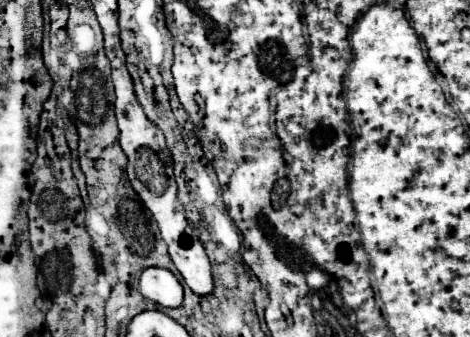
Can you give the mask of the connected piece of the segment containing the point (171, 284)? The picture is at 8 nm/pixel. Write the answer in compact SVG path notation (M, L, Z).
M156 266L142 272L140 292L150 302L156 302L156 304L168 306L168 308L180 306L182 296L184 296L182 284L178 282L178 278L170 270L156 268Z

